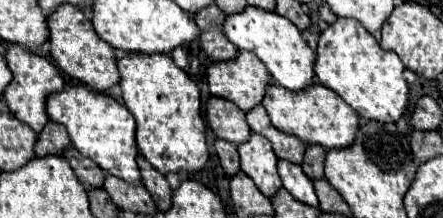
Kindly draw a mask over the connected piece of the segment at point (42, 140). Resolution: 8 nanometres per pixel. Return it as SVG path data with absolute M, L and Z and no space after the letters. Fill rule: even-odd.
M47 122L43 126L43 130L37 134L37 142L35 142L35 156L45 156L45 154L61 154L63 148L67 148L69 136L65 132L65 128L57 122Z

